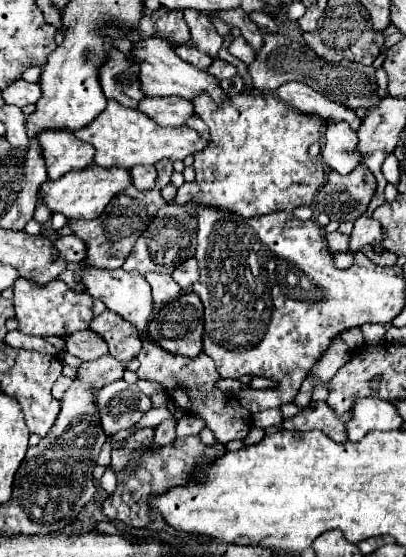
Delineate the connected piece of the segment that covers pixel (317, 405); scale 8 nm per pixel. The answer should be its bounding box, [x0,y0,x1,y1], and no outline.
[283,401,349,443]

